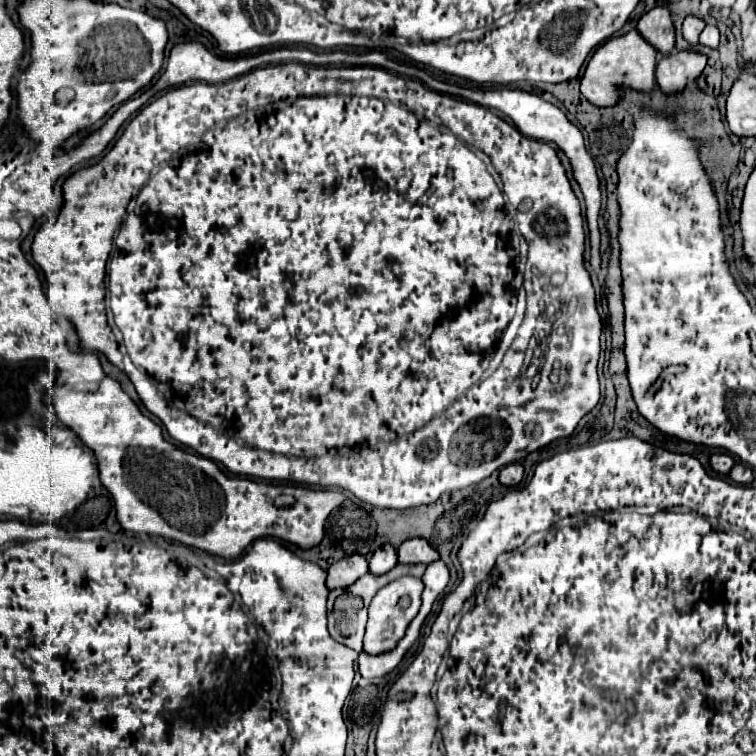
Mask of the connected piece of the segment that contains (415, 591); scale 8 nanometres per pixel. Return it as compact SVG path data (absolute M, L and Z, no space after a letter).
M398 578L390 582L390 586L384 586L376 596L374 602L370 604L368 610L368 624L366 624L366 634L364 634L364 652L366 654L384 654L396 648L400 638L404 636L408 624L414 620L414 616L420 610L420 594L422 594L422 580L420 578Z

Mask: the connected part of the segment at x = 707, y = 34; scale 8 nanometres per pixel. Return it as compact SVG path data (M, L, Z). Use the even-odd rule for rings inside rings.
M706 26L700 34L700 44L710 46L710 48L718 48L718 38L720 38L718 28L716 26Z

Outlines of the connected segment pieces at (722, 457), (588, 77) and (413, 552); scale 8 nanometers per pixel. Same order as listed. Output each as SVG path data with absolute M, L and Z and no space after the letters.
M714 454L712 458L710 458L710 466L712 466L712 470L716 470L718 474L728 474L730 472L730 468L734 466L734 460L732 460L732 456L728 456L728 454Z
M630 30L624 36L612 38L606 44L602 44L596 54L592 54L592 58L586 66L586 72L582 76L580 90L596 106L616 104L618 102L618 86L630 86L630 88L636 88L642 92L650 92L652 88L656 88L656 80L654 80L656 56L658 56L658 50L652 44L648 44L640 36L638 30Z
M412 538L398 546L400 564L432 564L436 560L438 552L424 538Z

